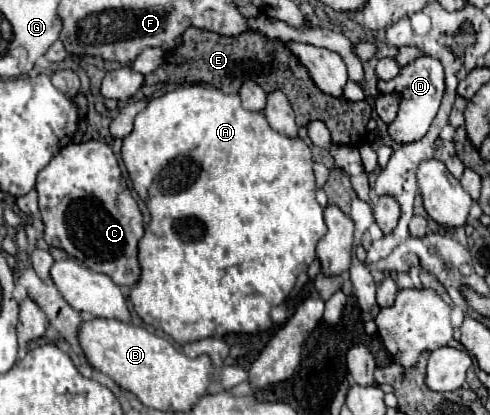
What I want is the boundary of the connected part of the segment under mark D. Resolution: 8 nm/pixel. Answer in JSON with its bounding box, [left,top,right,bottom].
[379,56,445,144]

